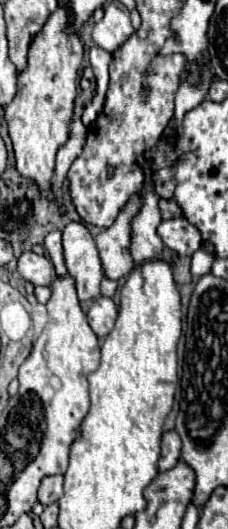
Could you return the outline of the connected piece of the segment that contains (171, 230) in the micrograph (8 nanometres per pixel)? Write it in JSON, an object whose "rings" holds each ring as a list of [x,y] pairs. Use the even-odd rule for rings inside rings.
{"rings":[[[183,217],[161,221],[161,225],[157,227],[157,235],[171,251],[179,255],[193,255],[201,247],[201,235],[197,227],[187,223],[187,219]]]}

